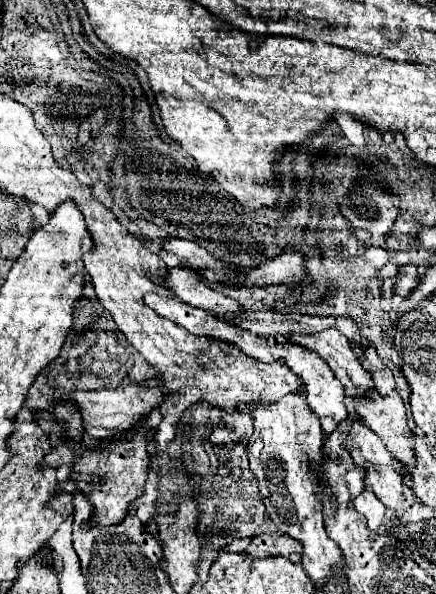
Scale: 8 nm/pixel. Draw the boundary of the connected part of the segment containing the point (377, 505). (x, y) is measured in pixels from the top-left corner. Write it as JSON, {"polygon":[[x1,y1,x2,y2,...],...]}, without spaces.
{"polygon":[[364,488,364,492,354,498,354,508,362,516,366,516,370,532,380,532,382,530,382,526,384,526,384,506,372,490]]}

